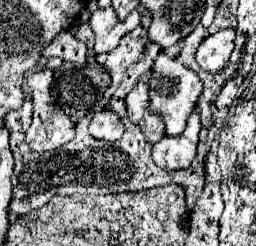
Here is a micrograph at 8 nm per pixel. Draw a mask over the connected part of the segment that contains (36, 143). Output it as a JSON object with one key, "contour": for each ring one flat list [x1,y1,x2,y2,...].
{"contour":[[45,67,27,79,33,91,33,123,27,129,27,143,33,151,45,153,69,143,75,137,75,123,51,95,53,69]]}

